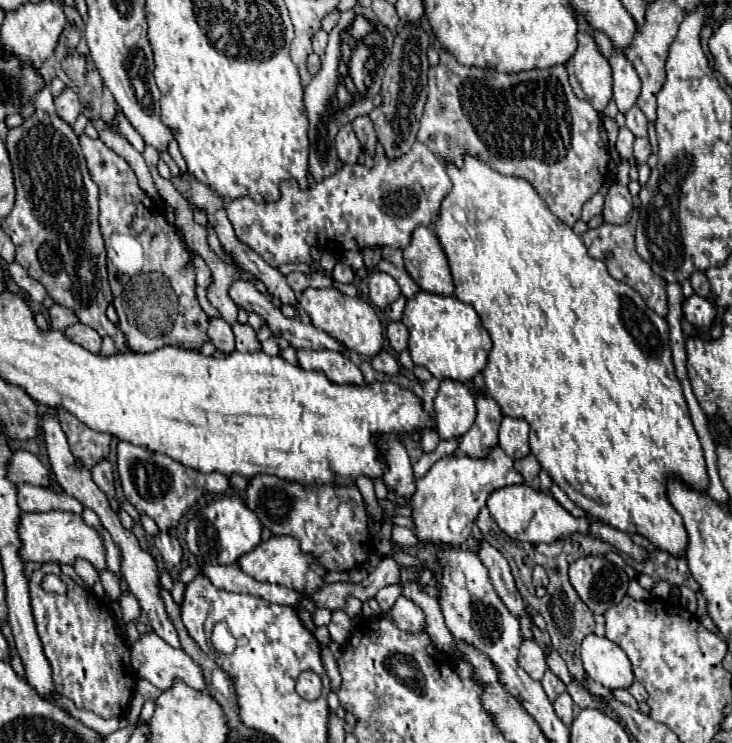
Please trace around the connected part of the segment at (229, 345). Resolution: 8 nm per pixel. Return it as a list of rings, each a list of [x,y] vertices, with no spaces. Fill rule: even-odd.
[[[221,317],[209,321],[209,339],[219,351],[231,353],[235,349],[235,337],[233,337],[231,325],[227,325]]]

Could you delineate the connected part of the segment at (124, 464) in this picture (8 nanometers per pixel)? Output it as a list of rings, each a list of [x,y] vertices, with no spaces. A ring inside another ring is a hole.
[[[127,441],[117,445],[117,469],[125,499],[139,511],[155,519],[161,531],[177,527],[181,517],[197,503],[205,493],[225,493],[229,489],[229,479],[223,473],[201,473],[173,461],[167,455],[147,451]]]

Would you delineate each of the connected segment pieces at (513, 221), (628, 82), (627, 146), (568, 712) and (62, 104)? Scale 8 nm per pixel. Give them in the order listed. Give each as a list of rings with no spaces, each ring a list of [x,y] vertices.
[[[465,155],[465,167],[457,169],[455,165],[447,165],[447,173],[451,175],[453,189],[441,203],[441,213],[439,221],[435,223],[437,237],[445,249],[445,255],[449,259],[449,267],[453,273],[455,281],[455,297],[463,303],[469,303],[487,333],[491,335],[493,349],[489,353],[487,367],[483,371],[485,377],[485,391],[495,399],[495,403],[501,407],[503,415],[507,417],[517,417],[529,423],[531,427],[531,453],[537,457],[541,467],[549,473],[553,483],[557,483],[567,497],[581,507],[589,517],[611,525],[623,533],[639,533],[643,535],[651,545],[655,545],[661,551],[667,551],[675,557],[685,555],[687,551],[687,531],[681,521],[681,515],[673,509],[667,497],[667,479],[683,479],[683,483],[695,491],[705,493],[709,489],[709,475],[707,475],[707,465],[705,465],[705,455],[699,443],[699,437],[693,429],[689,407],[681,389],[681,381],[675,375],[673,367],[673,357],[671,357],[671,345],[667,339],[669,325],[663,317],[659,317],[655,311],[647,311],[647,305],[643,297],[631,289],[629,285],[613,279],[607,273],[607,267],[603,261],[593,259],[587,255],[587,247],[583,245],[581,237],[573,233],[569,225],[565,225],[557,215],[553,215],[543,203],[543,199],[537,195],[537,191],[527,183],[525,179],[519,177],[505,177],[491,167],[487,167],[483,161]]]
[[[615,51],[611,55],[609,63],[613,69],[613,99],[619,107],[619,111],[625,115],[635,105],[635,101],[639,97],[641,79],[623,53]]]
[[[621,127],[619,129],[619,137],[617,137],[617,143],[615,143],[615,153],[619,155],[621,161],[629,161],[633,157],[633,135],[631,131],[627,131],[627,127]]]
[[[569,693],[559,695],[559,697],[555,699],[555,703],[553,703],[553,709],[555,709],[557,717],[569,727],[571,721],[573,721],[573,699],[571,699],[571,695],[569,695]]]
[[[65,89],[57,99],[55,99],[55,109],[57,109],[57,115],[67,121],[69,125],[73,125],[81,113],[81,103],[79,103],[79,97],[71,91],[71,89]]]

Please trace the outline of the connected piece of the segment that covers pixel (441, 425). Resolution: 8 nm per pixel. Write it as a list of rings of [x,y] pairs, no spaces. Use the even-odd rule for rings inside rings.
[[[441,381],[435,397],[435,423],[439,439],[455,439],[465,435],[475,417],[475,395],[459,381]]]

